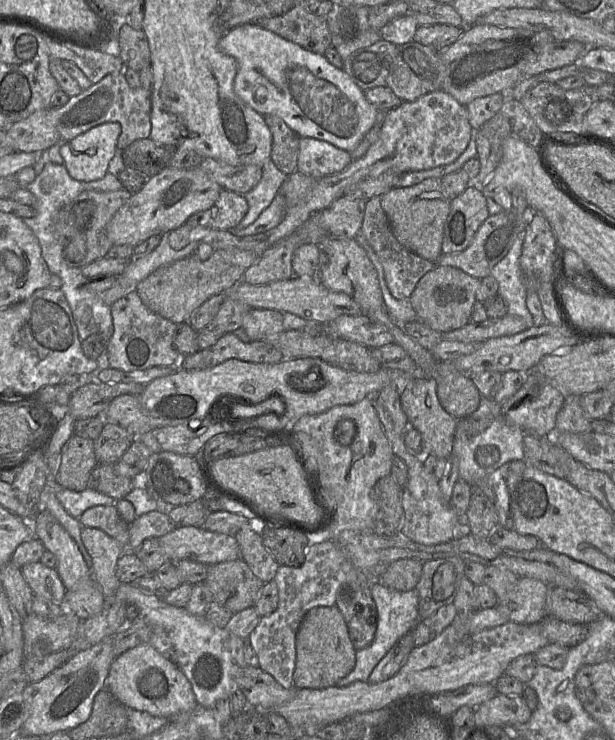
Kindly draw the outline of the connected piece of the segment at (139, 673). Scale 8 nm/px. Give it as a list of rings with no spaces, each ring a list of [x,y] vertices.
[[[150,644],[136,646],[115,657],[109,668],[105,689],[127,709],[167,719],[190,712],[199,705],[184,674]]]

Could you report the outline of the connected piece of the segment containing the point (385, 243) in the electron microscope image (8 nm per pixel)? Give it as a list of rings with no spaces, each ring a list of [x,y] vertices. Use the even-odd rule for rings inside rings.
[[[372,197],[366,201],[361,231],[382,264],[385,282],[392,296],[400,300],[410,299],[419,280],[437,264],[416,255],[398,242],[381,206],[381,197]]]

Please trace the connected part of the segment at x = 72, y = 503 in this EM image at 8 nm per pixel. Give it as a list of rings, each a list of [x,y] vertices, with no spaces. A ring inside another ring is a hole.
[[[89,487],[82,491],[64,488],[56,493],[56,498],[65,510],[76,519],[79,519],[82,513],[90,507],[97,505],[116,507],[117,502],[115,498],[109,497]]]

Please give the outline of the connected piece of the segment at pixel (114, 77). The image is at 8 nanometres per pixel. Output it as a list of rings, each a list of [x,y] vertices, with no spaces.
[[[111,73],[59,108],[53,108],[53,124],[60,139],[69,141],[76,136],[106,122],[117,122],[121,126],[116,147],[121,149],[135,140],[150,138],[151,133],[151,91],[142,87],[131,88],[124,73]]]

